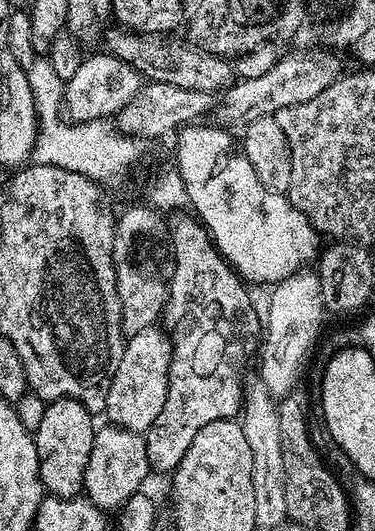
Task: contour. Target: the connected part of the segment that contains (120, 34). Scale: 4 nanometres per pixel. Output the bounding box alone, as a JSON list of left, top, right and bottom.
[101,24,233,95]

